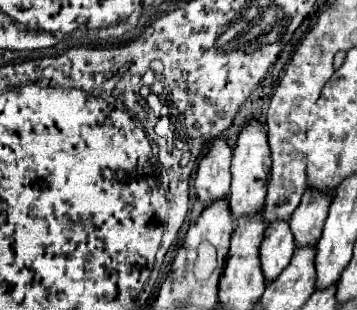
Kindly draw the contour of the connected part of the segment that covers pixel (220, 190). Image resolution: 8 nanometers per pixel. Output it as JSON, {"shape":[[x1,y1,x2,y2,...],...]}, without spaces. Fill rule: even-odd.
{"shape":[[218,138,210,144,210,152,200,160,194,188,198,200,208,206,216,200,228,198,230,192,230,158,232,150,228,148,226,140]]}

